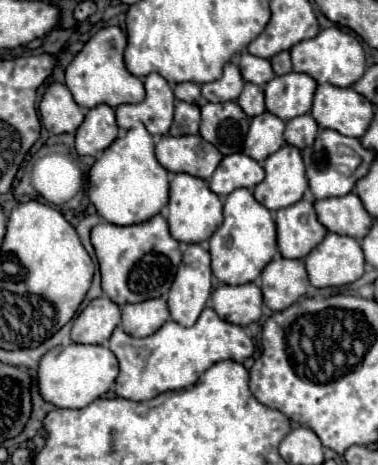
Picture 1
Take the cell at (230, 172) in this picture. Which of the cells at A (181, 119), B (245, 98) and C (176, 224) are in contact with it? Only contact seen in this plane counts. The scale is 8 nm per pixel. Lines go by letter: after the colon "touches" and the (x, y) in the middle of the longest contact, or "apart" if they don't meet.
A: apart
B: apart
C: touches (213, 191)

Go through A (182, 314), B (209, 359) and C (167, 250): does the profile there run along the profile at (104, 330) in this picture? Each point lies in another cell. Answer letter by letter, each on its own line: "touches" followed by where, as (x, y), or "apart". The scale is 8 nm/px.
A: apart
B: touches (111, 334)
C: touches (112, 300)

